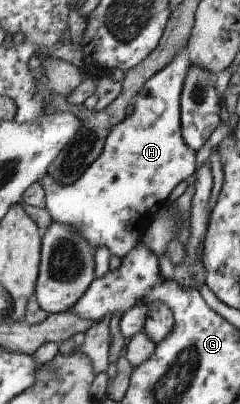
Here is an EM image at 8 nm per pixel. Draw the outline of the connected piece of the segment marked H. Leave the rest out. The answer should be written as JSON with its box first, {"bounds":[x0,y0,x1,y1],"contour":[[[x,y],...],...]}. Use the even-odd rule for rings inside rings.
{"bounds":[39,50,196,259],"contour":[[[186,50],[177,52],[168,66],[144,82],[133,98],[132,113],[110,129],[100,154],[74,182],[61,183],[48,172],[39,178],[51,220],[75,228],[93,249],[104,244],[110,255],[121,259],[140,241],[170,190],[195,172],[196,152],[183,141],[179,119],[180,91],[189,64]]]}

